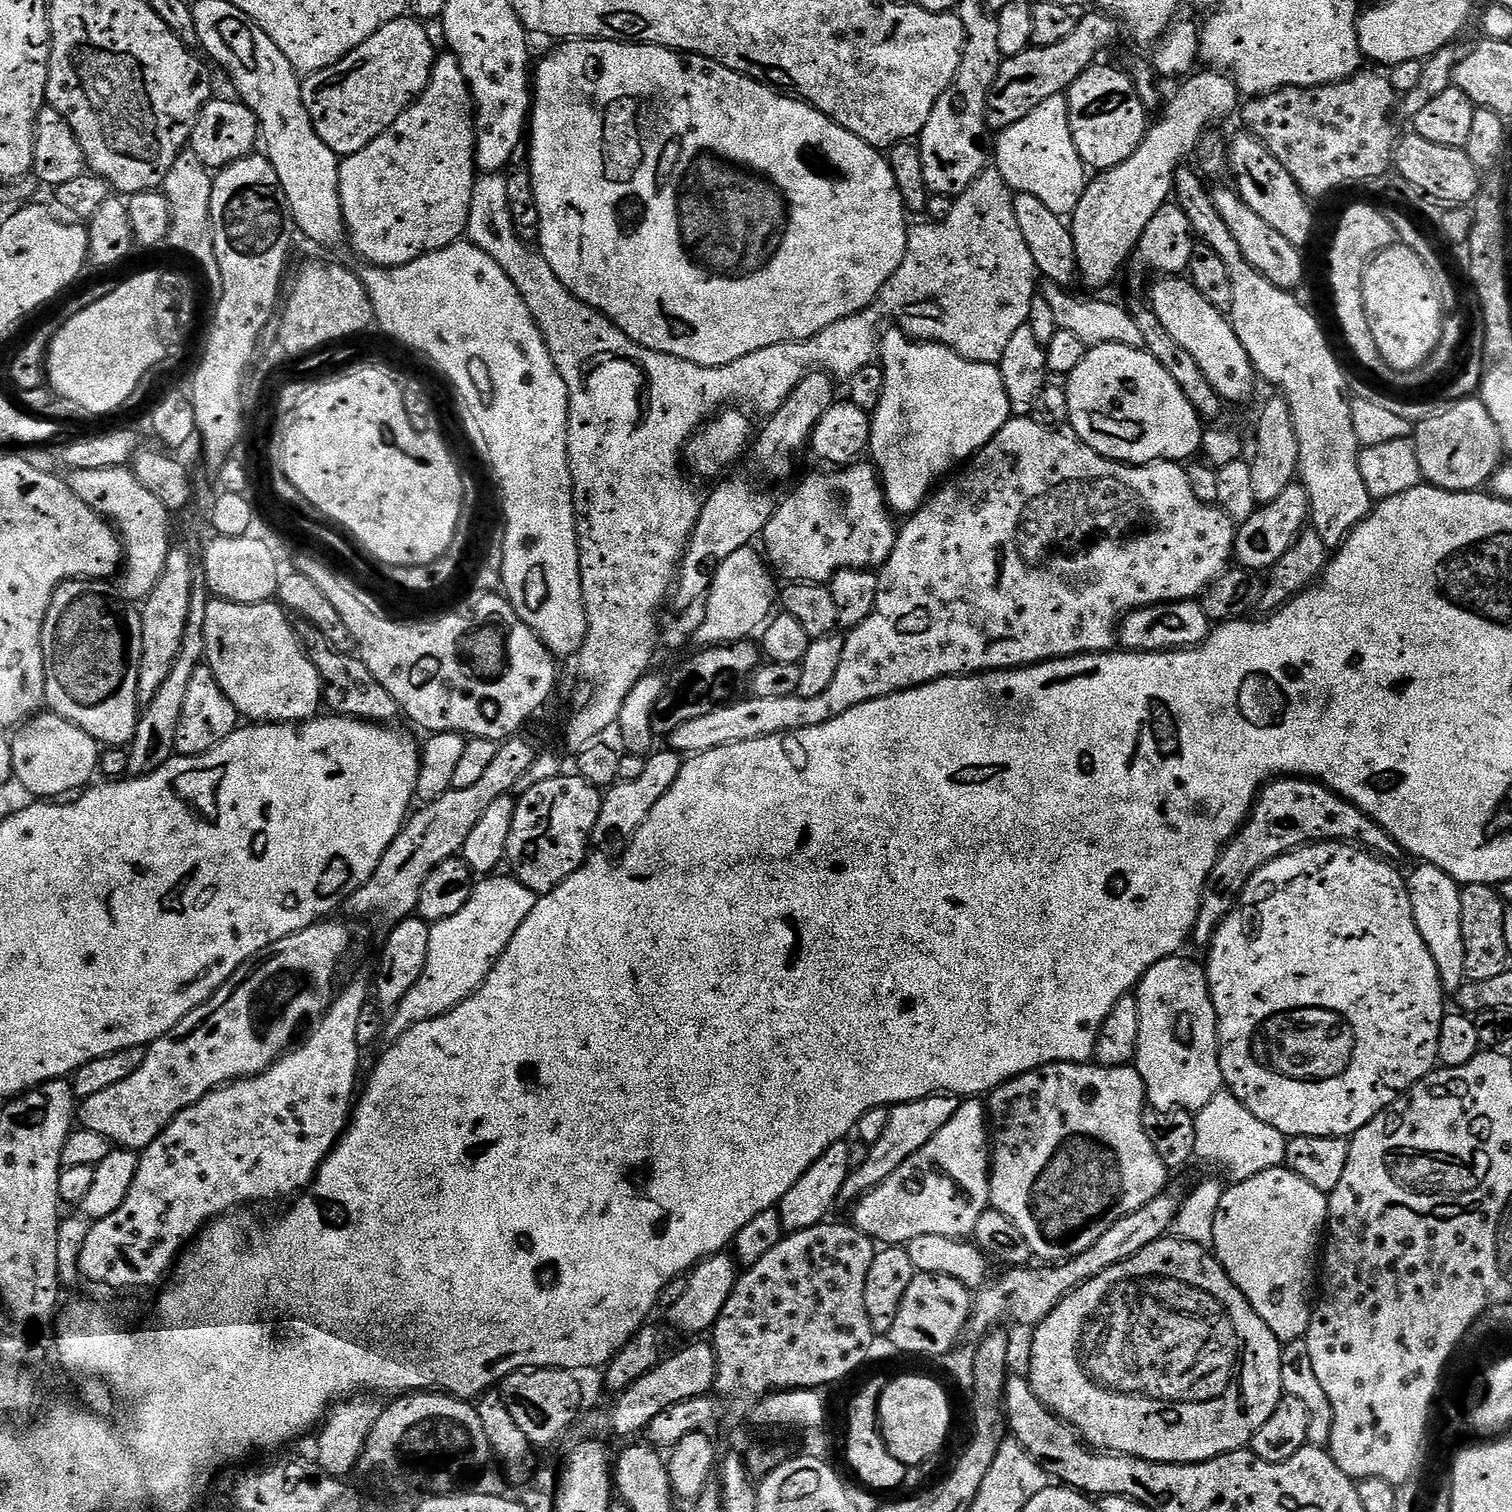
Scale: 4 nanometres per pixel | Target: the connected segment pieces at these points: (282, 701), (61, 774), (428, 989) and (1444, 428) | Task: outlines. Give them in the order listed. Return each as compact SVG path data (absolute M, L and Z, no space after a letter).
M212 598L206 606L204 659L226 698L249 721L296 724L321 711L320 675L288 619L289 613L276 602L243 604Z
M53 712L38 714L22 724L11 741L13 775L32 797L40 800L83 789L99 769L100 746L96 740Z
M492 874L481 879L484 881L481 884L479 881L473 887L470 902L466 902L466 906L462 906L462 910L458 910L458 914L453 914L450 918L438 920L432 924L430 950L426 950L426 966L422 970L418 982L414 982L414 986L406 994L406 998L402 998L402 1002L391 1013L390 1019L387 1021L387 1031L392 1032L393 1037L398 1037L406 1030L418 1026L418 1022L438 1018L442 1014L454 1010L454 1006L466 1002L466 998L470 998L470 994L477 992L486 982L490 970L498 962L498 958L504 953L506 946L510 946L510 938L514 938L514 934L518 934L518 926L522 926L522 922L526 922L530 910L534 910L538 899L537 893L522 886L522 882L518 882L516 877L511 874L500 875Z
M1469 398L1467 400L1457 400L1455 402L1449 403L1448 409L1446 410L1446 414L1428 414L1423 417L1415 425L1414 428L1414 443L1416 446L1416 453L1418 454L1418 464L1420 466L1420 475L1423 477L1427 483L1431 484L1434 488L1445 488L1448 492L1474 492L1485 487L1484 483L1491 481L1493 477L1495 477L1498 469L1501 467L1503 458L1506 455L1506 449L1504 443L1502 442L1502 438L1498 434L1498 428L1496 423L1492 418L1490 418L1490 414L1486 410L1486 406L1484 405L1483 400L1479 398Z

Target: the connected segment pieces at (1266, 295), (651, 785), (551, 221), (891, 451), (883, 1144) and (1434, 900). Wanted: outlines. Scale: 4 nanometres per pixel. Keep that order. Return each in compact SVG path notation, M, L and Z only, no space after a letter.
M1187 166L1176 169L1176 176L1172 180L1175 203L1190 218L1193 237L1199 243L1205 244L1218 258L1222 258L1222 266L1226 266L1226 274L1230 274L1230 302L1226 315L1232 321L1234 334L1238 334L1238 342L1246 346L1246 354L1250 354L1250 362L1261 381L1269 380L1275 391L1284 397L1290 406L1290 414L1294 422L1294 434L1298 434L1298 454L1300 466L1298 469L1299 483L1303 484L1311 502L1310 524L1326 542L1330 550L1335 550L1344 543L1356 527L1362 523L1372 511L1374 501L1366 490L1366 482L1362 482L1362 470L1358 470L1358 458L1362 445L1354 434L1352 422L1352 400L1350 399L1350 384L1344 377L1344 368L1336 361L1328 340L1324 337L1324 328L1316 321L1316 316L1289 289L1274 286L1270 278L1258 274L1250 262L1238 250L1238 241L1234 234L1230 234L1226 222L1222 222L1222 214L1218 214L1218 206L1214 206L1209 185L1204 185L1195 171L1191 172Z
M671 750L653 751L646 759L646 770L642 770L642 775L633 780L620 780L603 793L600 801L600 813L598 822L592 831L592 844L600 848L623 849L632 841L632 836L646 822L650 810L658 806L658 798L674 786L674 782L680 773L682 756L679 752Z
M566 40L555 45L556 49L534 68L534 91L532 94L532 110L530 113L530 139L528 145L528 165L534 182L534 202L538 202L538 248L546 258L550 270L558 274L562 286L577 296L583 304L589 304L598 310L611 324L618 326L634 342L646 346L655 352L667 356L686 358L698 366L726 366L738 358L746 358L746 354L754 354L766 346L788 344L792 340L809 340L826 326L838 322L842 318L852 316L855 312L867 309L868 300L875 301L886 282L898 270L902 258L906 254L909 225L904 224L906 209L904 200L900 197L898 182L894 182L892 167L888 165L883 151L870 147L862 138L850 134L842 126L838 126L826 114L822 114L811 104L767 84L753 80L751 76L744 76L740 72L730 70L721 64L711 62L692 62L687 64L685 57L670 48L660 48L657 44L629 44L622 40Z
M900 326L879 333L878 363L884 370L882 398L878 398L876 411L870 416L872 433L867 451L872 452L870 460L884 486L884 499L889 509L896 514L911 514L920 509L938 482L971 460L998 430L1002 430L1002 426L1006 426L1012 416L1012 407L997 365L970 362L953 348L934 340L914 340Z
M947 1094L927 1096L914 1102L895 1105L890 1111L890 1122L886 1122L882 1138L870 1145L866 1162L849 1172L846 1186L842 1186L840 1191L840 1200L855 1202L874 1186L886 1182L886 1178L890 1178L890 1174L894 1174L894 1170L898 1170L898 1166L902 1166L902 1162L910 1158L910 1154L920 1152L922 1146L926 1146L926 1142L930 1142L930 1138L934 1138L934 1134L938 1134L938 1130L942 1130L942 1126L946 1126L950 1118L954 1118L960 1105L961 1101L957 1097Z
M1423 862L1415 865L1412 877L1407 877L1408 897L1414 910L1414 922L1418 926L1418 934L1422 934L1422 942L1426 942L1426 950L1434 958L1434 966L1438 966L1440 981L1444 983L1445 993L1455 994L1466 983L1466 946L1462 942L1462 898L1461 885L1456 883L1450 874L1438 870L1438 866Z

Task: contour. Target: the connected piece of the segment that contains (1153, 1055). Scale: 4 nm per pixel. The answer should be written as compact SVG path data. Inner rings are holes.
M1177 954L1166 958L1162 962L1158 962L1146 972L1140 979L1138 987L1135 989L1134 995L1138 1002L1138 1050L1134 1066L1138 1070L1138 1074L1144 1083L1144 1091L1146 1100L1149 1105L1158 1110L1166 1110L1172 1112L1176 1108L1181 1108L1183 1112L1197 1113L1202 1106L1206 1106L1206 1102L1210 1102L1210 1098L1214 1098L1214 1094L1222 1091L1224 1079L1222 1078L1222 1070L1220 1069L1220 1043L1216 1037L1216 1011L1214 1010L1214 1002L1210 998L1210 990L1208 989L1208 973L1203 967L1200 968L1192 960L1187 960L1184 954Z

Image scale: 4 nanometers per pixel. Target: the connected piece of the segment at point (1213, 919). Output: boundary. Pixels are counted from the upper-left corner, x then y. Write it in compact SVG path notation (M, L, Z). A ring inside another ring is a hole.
M1294 776L1273 779L1260 789L1248 819L1225 844L1218 862L1212 867L1200 899L1200 913L1192 928L1191 939L1197 940L1201 946L1211 944L1216 927L1228 917L1246 882L1250 882L1259 868L1294 848L1318 840L1351 842L1381 858L1396 858L1392 856L1402 852L1400 845L1386 834L1386 830L1382 830L1382 826L1375 824L1362 814L1362 810L1358 810L1358 806L1343 800L1326 785Z

